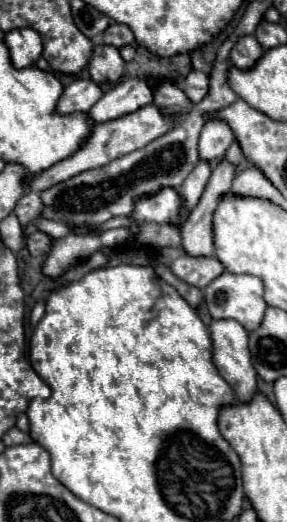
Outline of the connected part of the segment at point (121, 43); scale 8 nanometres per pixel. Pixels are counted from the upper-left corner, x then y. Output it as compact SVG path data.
M111 23L109 31L105 31L105 43L113 45L113 47L125 47L125 45L135 45L135 37L133 31L127 25L119 25L119 23Z

